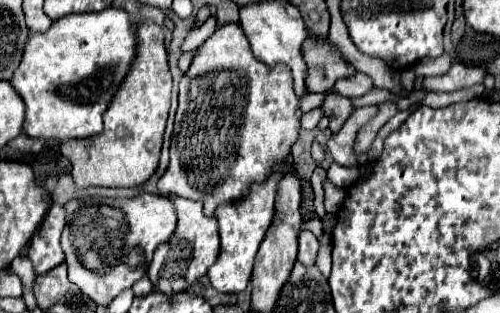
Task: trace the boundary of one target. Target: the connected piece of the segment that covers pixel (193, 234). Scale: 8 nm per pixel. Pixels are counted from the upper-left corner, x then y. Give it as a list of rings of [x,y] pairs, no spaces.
[[[172,198],[176,206],[176,216],[178,216],[178,226],[164,242],[164,246],[156,248],[154,260],[148,268],[148,278],[152,280],[154,288],[164,292],[166,296],[174,296],[178,292],[184,292],[190,284],[194,284],[200,276],[208,272],[212,262],[216,262],[218,252],[220,252],[220,236],[218,236],[218,222],[216,216],[206,216],[202,212],[200,202],[186,200],[186,198]]]

